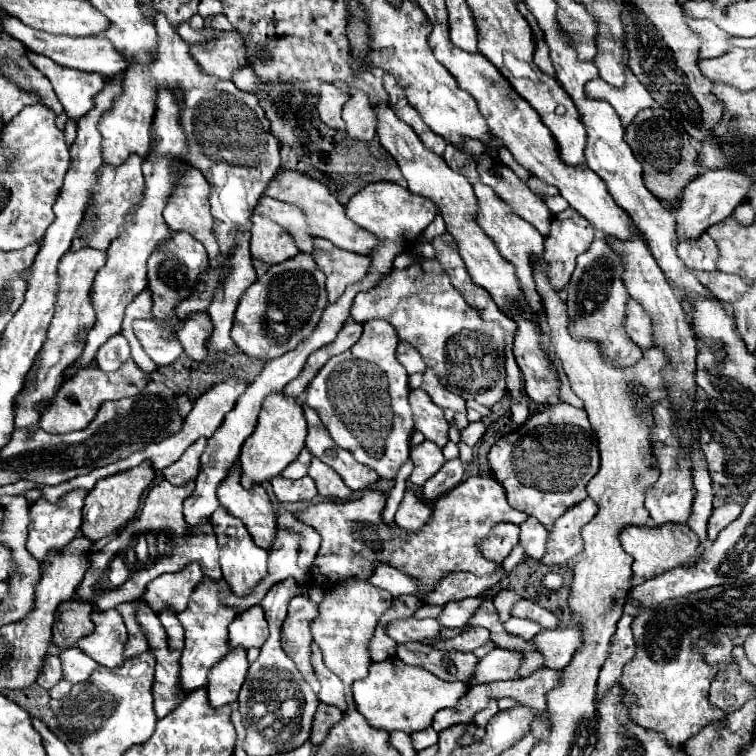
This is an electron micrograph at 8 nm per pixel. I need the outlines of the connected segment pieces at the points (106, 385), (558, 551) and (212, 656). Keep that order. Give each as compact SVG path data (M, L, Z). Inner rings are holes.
M128 358L116 372L102 372L100 368L88 368L88 370L82 368L72 380L64 382L60 386L52 406L40 418L40 428L50 434L66 434L72 430L84 430L84 426L88 426L88 422L92 422L92 418L96 416L96 412L100 410L100 406L104 402L132 396L130 390L140 392L151 380L150 374L142 372L132 358Z
M590 498L568 508L556 520L554 530L546 542L544 564L564 564L564 562L572 560L574 556L578 556L584 548L580 530L584 524L588 524L594 518L596 512L598 512L598 506Z
M204 578L196 590L188 598L188 606L184 612L178 614L180 624L186 632L186 646L182 650L180 658L180 690L192 692L200 686L208 684L208 672L210 668L228 654L228 626L236 618L236 612L228 606L222 606L218 600L216 580Z

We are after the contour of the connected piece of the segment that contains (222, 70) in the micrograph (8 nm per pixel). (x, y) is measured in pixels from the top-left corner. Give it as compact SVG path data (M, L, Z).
M236 30L216 32L216 38L206 46L190 46L190 56L198 62L202 72L222 80L230 80L236 68L248 66L246 46Z

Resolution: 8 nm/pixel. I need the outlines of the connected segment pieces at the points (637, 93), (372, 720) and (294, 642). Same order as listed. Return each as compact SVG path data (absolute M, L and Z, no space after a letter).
M627 69L625 74L626 84L622 88L610 86L602 78L594 78L585 85L585 92L589 98L602 98L616 108L616 114L620 116L624 128L640 110L650 108L654 102L648 90L638 82L638 78L630 69Z
M388 658L382 662L373 662L368 675L353 683L353 698L357 710L366 718L370 726L384 728L388 732L402 730L406 734L420 732L432 726L432 718L438 710L458 706L460 698L466 694L468 684L464 682L446 682L436 678L420 666L408 666L398 658Z
M296 596L288 604L288 614L282 624L282 648L284 652L294 660L296 668L304 676L304 680L310 684L312 692L318 694L320 684L316 682L312 664L310 664L310 620L318 614L314 602L304 596Z

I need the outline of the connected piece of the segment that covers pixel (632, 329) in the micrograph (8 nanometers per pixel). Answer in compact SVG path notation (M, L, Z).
M628 300L626 304L626 318L624 318L626 334L634 344L638 344L642 350L652 348L652 322L648 320L648 314L640 310L638 302Z

